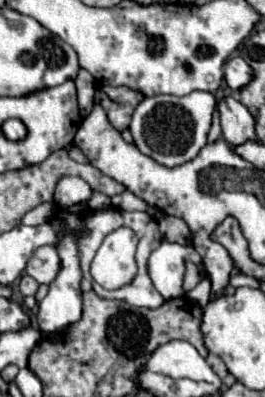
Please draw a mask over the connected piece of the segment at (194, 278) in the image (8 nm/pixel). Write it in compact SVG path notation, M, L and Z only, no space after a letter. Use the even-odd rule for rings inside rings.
M188 262L186 264L186 273L184 275L184 281L183 281L183 289L185 292L188 292L192 290L202 279L202 269L201 267Z

